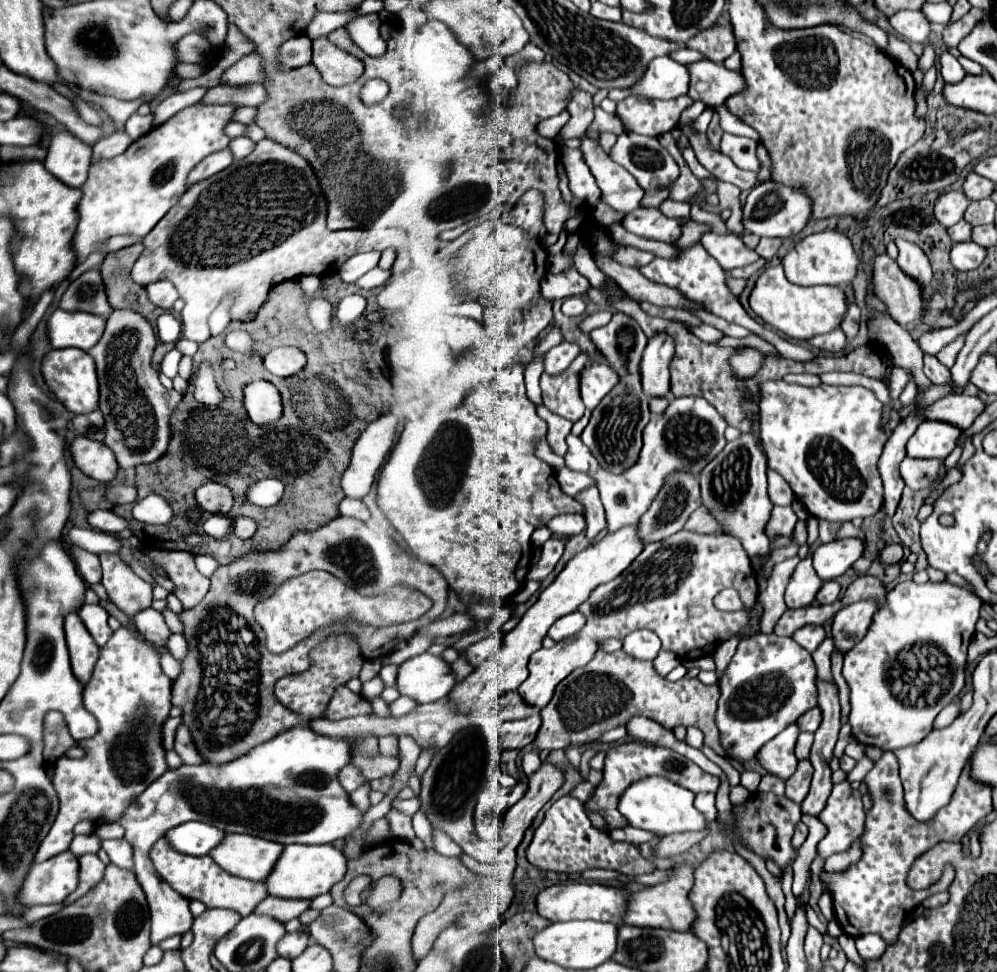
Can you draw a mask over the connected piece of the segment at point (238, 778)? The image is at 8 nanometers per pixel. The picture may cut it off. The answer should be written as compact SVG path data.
M293 728L287 730L261 746L255 746L241 758L211 766L181 766L177 770L167 770L161 778L157 778L139 798L135 804L129 806L129 810L123 814L119 824L125 828L125 836L129 838L133 850L135 850L135 876L147 896L149 910L151 910L151 944L159 946L161 940L173 936L173 934L185 934L191 930L193 916L189 912L189 900L177 894L159 874L155 872L149 850L151 846L173 826L179 826L189 820L207 822L213 826L219 826L219 830L225 832L239 832L239 834L251 834L265 840L273 840L279 844L329 844L339 838L347 838L351 832L355 832L363 822L363 812L349 802L349 794L343 790L343 786L337 782L337 772L349 762L349 744L341 738L327 738L321 734L315 734L311 728Z

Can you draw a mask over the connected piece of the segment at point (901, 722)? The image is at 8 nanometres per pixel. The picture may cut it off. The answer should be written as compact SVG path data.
M899 582L887 592L887 602L875 612L865 638L843 658L843 678L851 690L849 724L861 744L897 750L923 740L933 730L937 714L951 704L965 686L967 646L975 634L979 610L981 600L977 596L949 582Z

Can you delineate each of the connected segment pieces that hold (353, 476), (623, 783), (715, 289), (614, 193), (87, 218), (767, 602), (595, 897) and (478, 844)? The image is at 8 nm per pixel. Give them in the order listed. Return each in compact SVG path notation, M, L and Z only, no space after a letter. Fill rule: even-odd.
M385 414L371 422L351 452L351 464L343 474L343 490L351 498L363 498L375 480L375 472L381 468L387 452L393 444L397 418Z
M627 742L627 744L619 744L613 746L607 756L605 756L605 766L603 766L603 782L597 786L595 796L591 802L587 802L587 806L595 812L599 812L609 828L623 828L627 826L627 820L619 814L617 810L617 798L623 794L623 790L637 778L645 778L645 776L653 776L653 774L663 774L665 778L677 782L679 786L699 794L699 792L715 792L719 788L719 778L715 778L713 774L703 772L699 766L695 766L695 762L687 762L687 758L683 758L681 754L677 754L675 750L669 748L661 748L661 746L647 746L641 742Z
M695 244L693 248L687 248L687 250L681 250L679 252L679 258L677 260L663 260L663 258L655 258L653 262L649 262L647 266L641 268L641 274L653 282L659 282L659 284L665 284L665 286L673 286L677 290L681 290L689 300L695 300L695 302L703 302L705 308L729 322L735 322L751 332L755 332L757 336L765 338L767 342L771 342L785 358L793 358L793 360L801 360L801 362L809 362L809 360L815 360L817 354L813 354L811 350L799 346L799 344L791 344L787 342L785 338L781 338L775 330L769 330L769 328L763 328L761 324L757 324L747 312L745 308L739 304L737 296L733 296L729 292L729 288L725 286L725 272L723 268L715 262L715 258L711 258L707 254L707 250L701 246L701 244Z
M583 134L579 140L579 150L601 190L601 202L625 214L635 210L645 194L637 180L623 170L623 166L613 162L593 138Z
M197 102L135 140L123 154L91 164L89 178L83 184L79 226L73 240L77 262L83 262L93 250L101 250L101 242L111 236L143 238L149 234L185 194L187 174L207 154L229 148L231 138L225 134L225 126L233 122L235 110L235 104Z
M793 556L793 558L787 558L785 562L779 562L773 568L773 576L767 582L767 590L763 590L759 596L759 604L763 606L763 620L761 620L763 634L773 634L775 622L783 616L783 612L787 612L783 592L785 592L787 580L789 580L791 572L795 570L795 566L799 564L799 560L801 560L799 556Z
M563 884L563 886L549 886L539 892L537 896L537 912L551 920L551 922L567 922L567 920L599 920L599 922L615 922L623 914L623 906L627 904L627 892L601 886L601 884Z
M479 728L459 730L453 740L433 754L431 766L421 778L421 810L427 814L431 826L445 830L461 850L477 860L485 860L483 840L475 834L473 828L473 804L475 794L485 784L485 772L489 764L489 746L487 738Z

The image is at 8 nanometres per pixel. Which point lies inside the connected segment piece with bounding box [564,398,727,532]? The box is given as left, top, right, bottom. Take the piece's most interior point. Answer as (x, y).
(691, 433)

